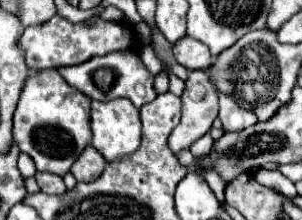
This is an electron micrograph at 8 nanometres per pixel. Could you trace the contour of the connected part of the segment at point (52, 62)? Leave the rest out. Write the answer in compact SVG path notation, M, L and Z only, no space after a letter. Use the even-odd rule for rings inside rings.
M60 16L50 18L44 24L28 26L18 42L20 50L24 52L26 64L30 68L58 68L58 66L72 66L90 60L92 56L102 56L114 50L126 50L134 46L132 32L122 22L106 22L98 20L94 26L86 26L84 22L72 24Z

